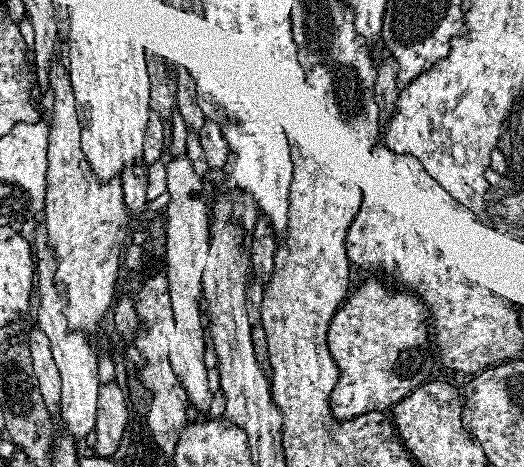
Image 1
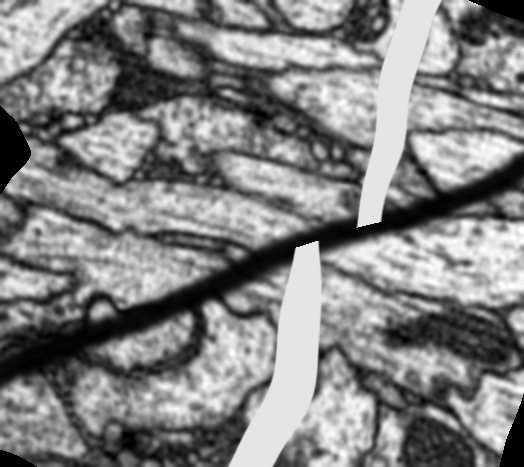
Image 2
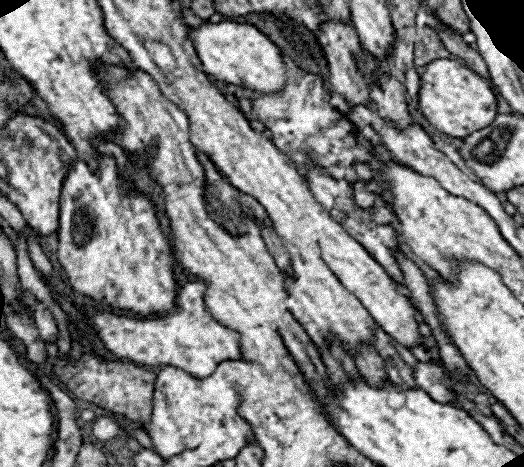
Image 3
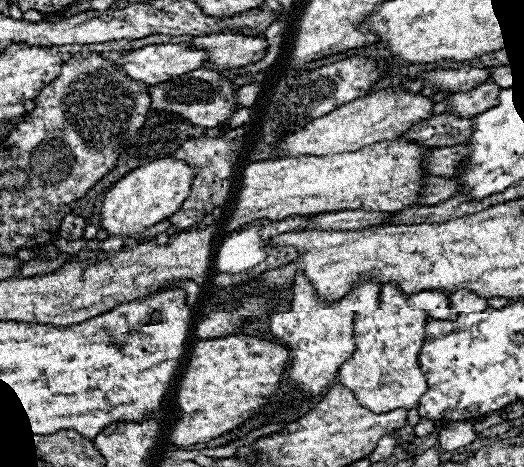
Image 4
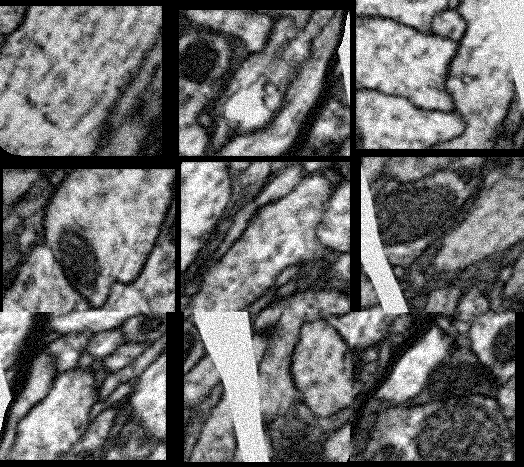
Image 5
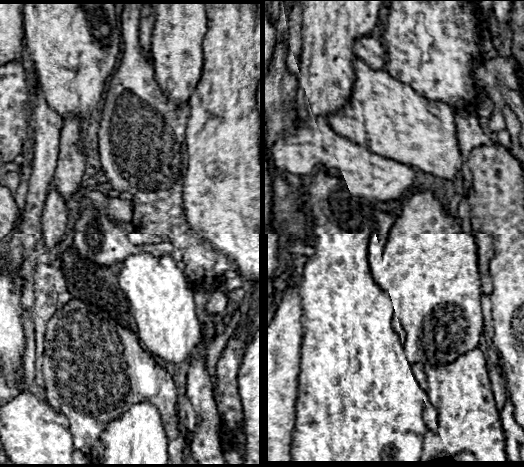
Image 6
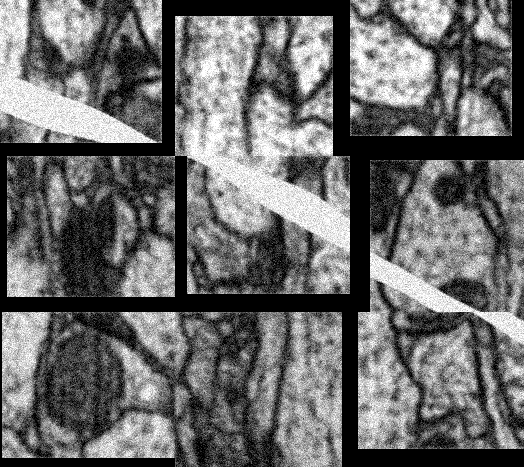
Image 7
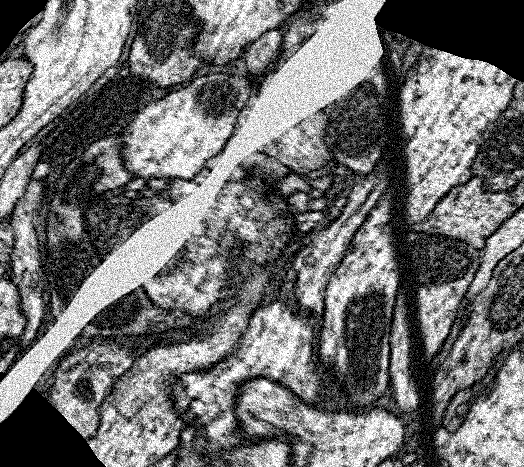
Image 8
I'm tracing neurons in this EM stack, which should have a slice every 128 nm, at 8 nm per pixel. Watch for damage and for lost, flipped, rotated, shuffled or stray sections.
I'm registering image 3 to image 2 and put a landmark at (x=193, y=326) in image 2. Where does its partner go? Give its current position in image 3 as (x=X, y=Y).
(x=162, y=296)

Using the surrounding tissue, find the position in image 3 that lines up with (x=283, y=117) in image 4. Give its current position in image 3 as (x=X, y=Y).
(x=369, y=247)

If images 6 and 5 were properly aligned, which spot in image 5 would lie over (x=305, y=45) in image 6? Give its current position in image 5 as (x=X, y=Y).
(x=10, y=357)

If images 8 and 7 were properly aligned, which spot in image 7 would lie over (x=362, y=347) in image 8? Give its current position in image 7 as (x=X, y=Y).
(x=382, y=165)

